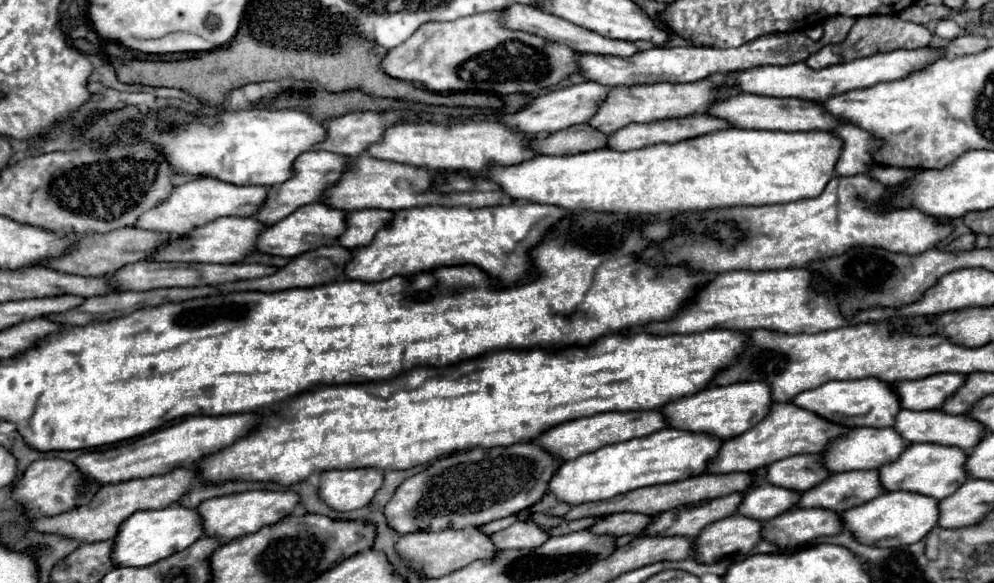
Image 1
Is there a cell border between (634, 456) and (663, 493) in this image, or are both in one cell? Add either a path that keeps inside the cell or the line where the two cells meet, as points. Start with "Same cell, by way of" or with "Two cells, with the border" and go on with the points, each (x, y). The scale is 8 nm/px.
Two cells, with the border (572, 506), (609, 500), (614, 496), (636, 491), (638, 488), (679, 482), (680, 480), (687, 480), (688, 478), (705, 473)

